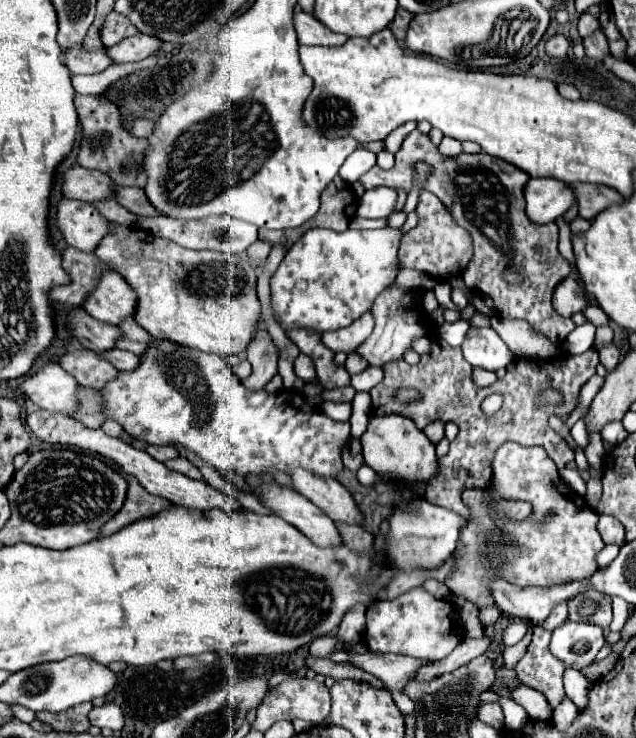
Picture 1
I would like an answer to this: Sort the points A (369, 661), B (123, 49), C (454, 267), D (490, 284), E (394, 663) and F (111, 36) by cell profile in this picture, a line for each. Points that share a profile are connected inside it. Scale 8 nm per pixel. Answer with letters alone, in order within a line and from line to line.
A E
B
C
D
F

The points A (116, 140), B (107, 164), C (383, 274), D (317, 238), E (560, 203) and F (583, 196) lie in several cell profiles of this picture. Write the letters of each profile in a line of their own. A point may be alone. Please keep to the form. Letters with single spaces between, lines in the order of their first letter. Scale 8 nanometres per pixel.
A B
C D
E
F

